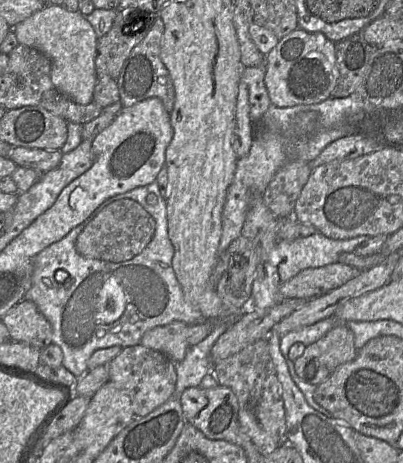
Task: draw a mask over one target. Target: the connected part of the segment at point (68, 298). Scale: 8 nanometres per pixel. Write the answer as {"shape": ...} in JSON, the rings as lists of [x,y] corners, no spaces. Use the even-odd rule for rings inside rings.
{"shape":[[[156,181],[108,198],[88,219],[36,255],[31,286],[24,298],[34,302],[50,322],[52,343],[62,350],[63,367],[79,379],[89,371],[87,362],[98,349],[140,345],[146,331],[174,321],[189,326],[207,322],[201,312],[185,298],[172,268],[173,255],[174,247],[168,236],[166,199],[160,194]],[[149,193],[157,195],[154,206],[146,201]],[[119,199],[136,201],[152,216],[155,232],[151,241],[128,261],[114,263],[83,257],[76,251],[77,237],[98,212]],[[57,270],[68,273],[63,283],[56,280]]]}

